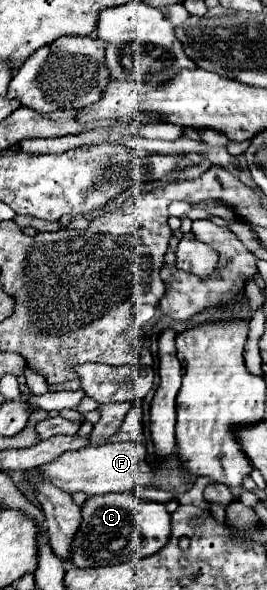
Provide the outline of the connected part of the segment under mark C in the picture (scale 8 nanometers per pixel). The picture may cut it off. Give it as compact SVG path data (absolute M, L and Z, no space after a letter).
M133 493L93 495L83 505L83 521L73 537L69 563L85 569L143 559L169 541L169 531L169 513L159 501L141 501Z

